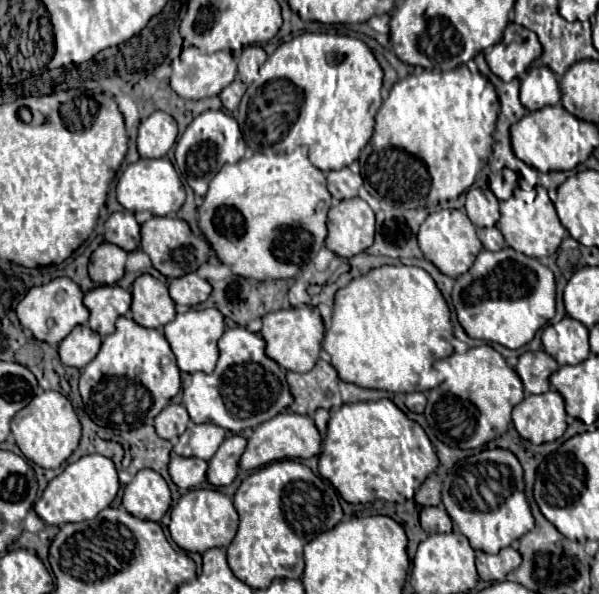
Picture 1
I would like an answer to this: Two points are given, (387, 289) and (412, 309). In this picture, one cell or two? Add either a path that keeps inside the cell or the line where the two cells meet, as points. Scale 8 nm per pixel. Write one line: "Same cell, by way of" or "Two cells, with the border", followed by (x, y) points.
Same cell, by way of (398, 302)

